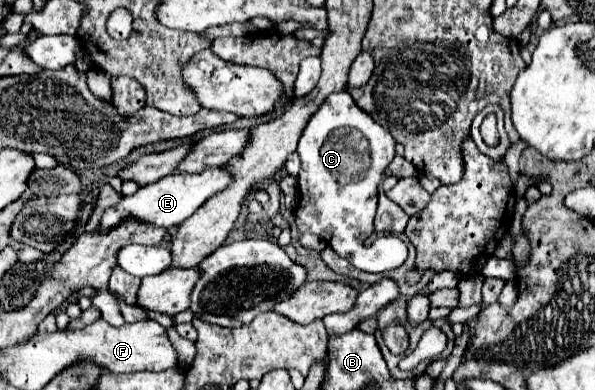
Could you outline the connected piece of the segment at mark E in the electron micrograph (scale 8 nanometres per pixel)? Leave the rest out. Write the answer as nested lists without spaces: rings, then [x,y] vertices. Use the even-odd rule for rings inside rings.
[[[221,167],[205,169],[205,173],[199,173],[199,175],[167,175],[159,181],[155,181],[153,185],[139,187],[139,191],[135,195],[121,197],[119,203],[105,209],[97,231],[99,233],[109,231],[127,219],[147,223],[151,227],[169,229],[173,225],[179,225],[181,221],[185,221],[185,217],[191,217],[191,213],[197,207],[201,207],[207,201],[207,197],[211,197],[213,193],[219,193],[221,189],[225,189],[225,185],[229,185],[229,175]]]

